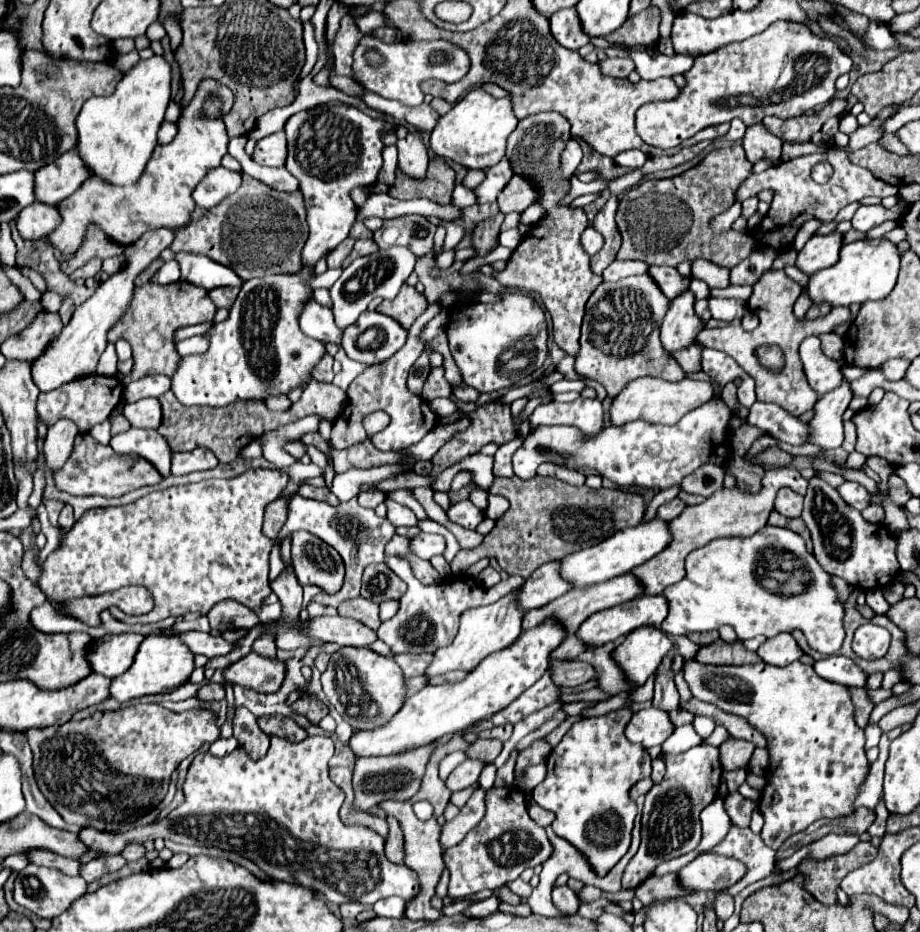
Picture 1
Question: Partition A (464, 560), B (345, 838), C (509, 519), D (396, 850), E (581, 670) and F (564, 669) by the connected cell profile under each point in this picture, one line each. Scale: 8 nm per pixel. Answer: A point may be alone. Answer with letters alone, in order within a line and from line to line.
A C
B
D
E F

